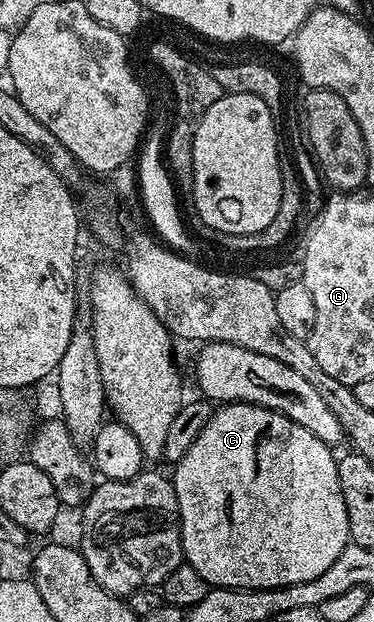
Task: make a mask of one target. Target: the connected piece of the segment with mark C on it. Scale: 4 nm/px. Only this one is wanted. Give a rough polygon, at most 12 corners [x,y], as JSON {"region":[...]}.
{"region":[[218,406],[172,468],[210,587],[315,581],[351,542],[338,456]]}

